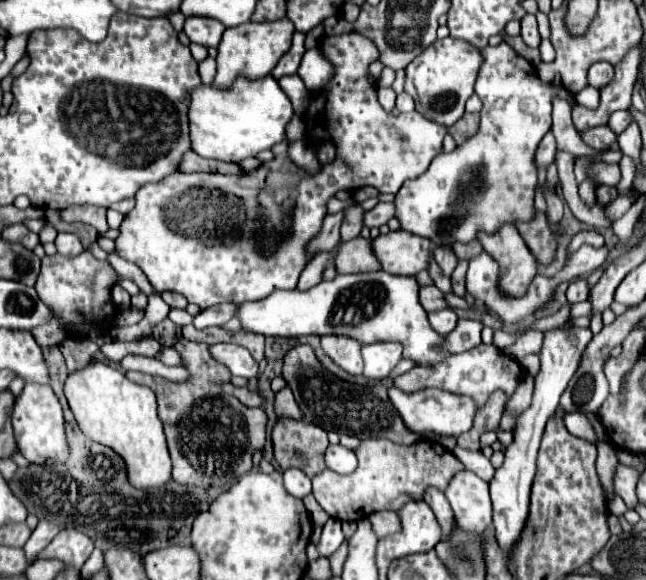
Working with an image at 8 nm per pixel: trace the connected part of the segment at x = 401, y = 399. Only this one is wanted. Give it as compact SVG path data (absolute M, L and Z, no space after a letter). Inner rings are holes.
M396 387L388 389L388 397L392 405L396 407L398 415L402 417L404 425L408 431L426 437L428 433L438 433L438 435L462 435L470 431L472 419L476 413L474 401L466 399L462 395L450 395L448 391L438 391L438 389L426 389L426 391L416 391L410 395L404 395Z

